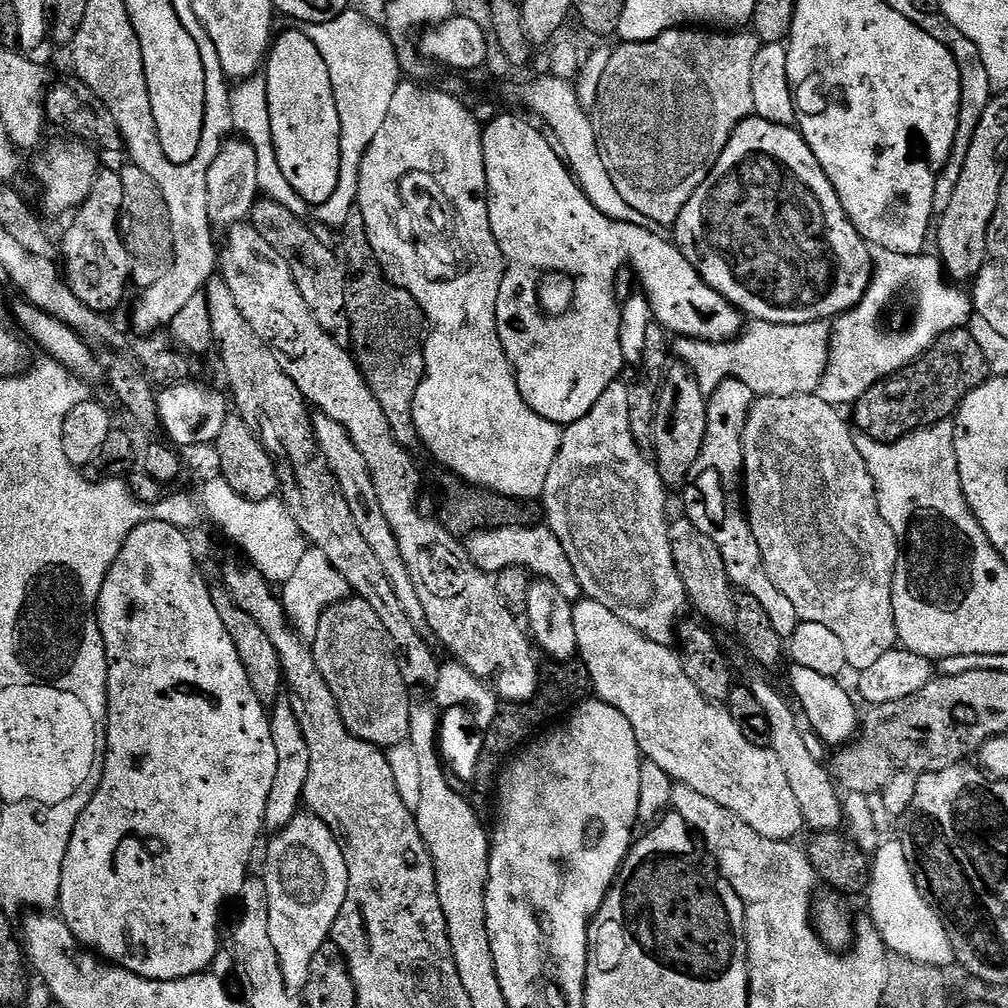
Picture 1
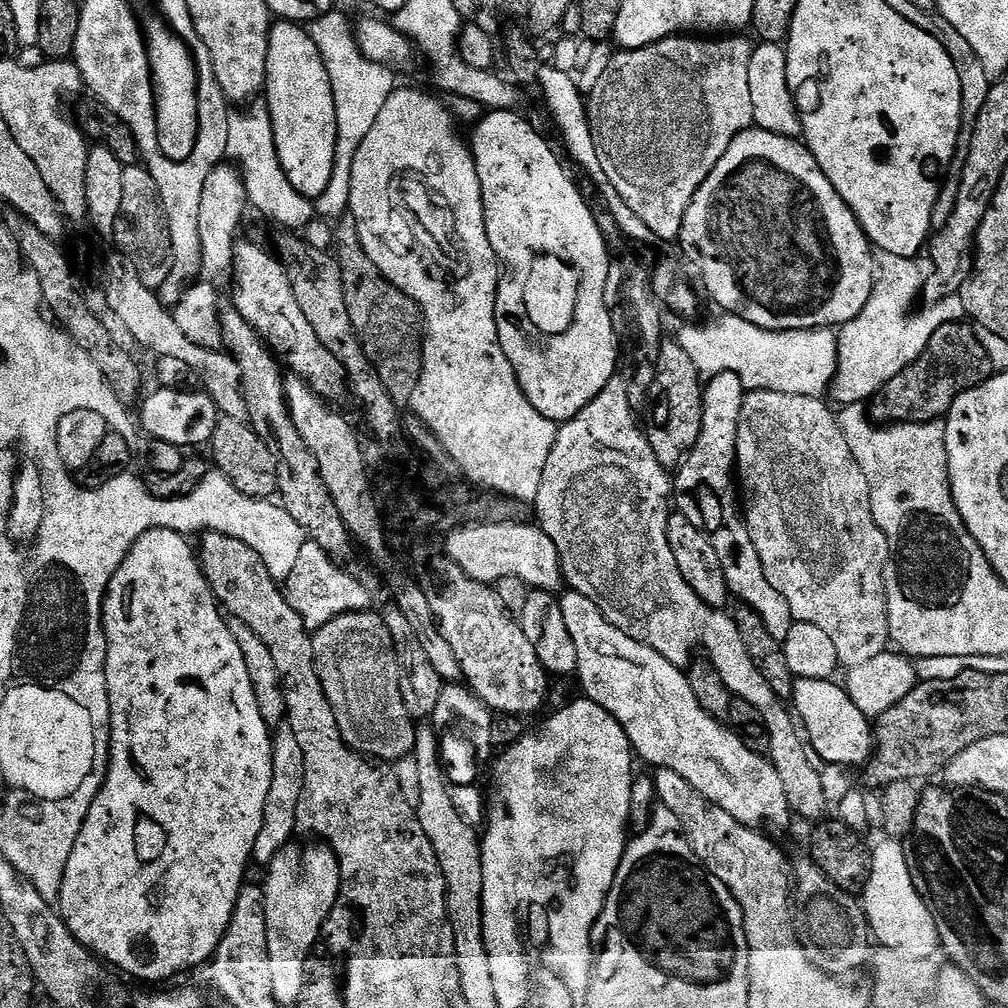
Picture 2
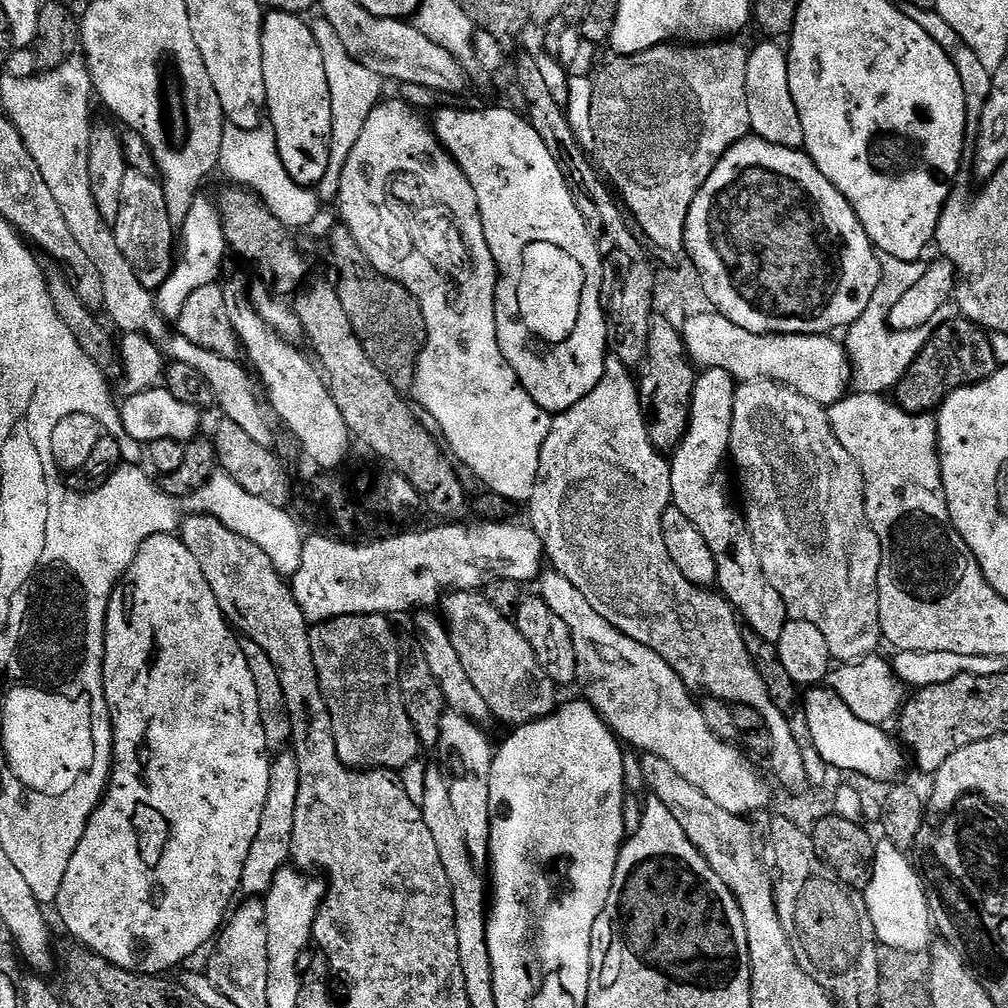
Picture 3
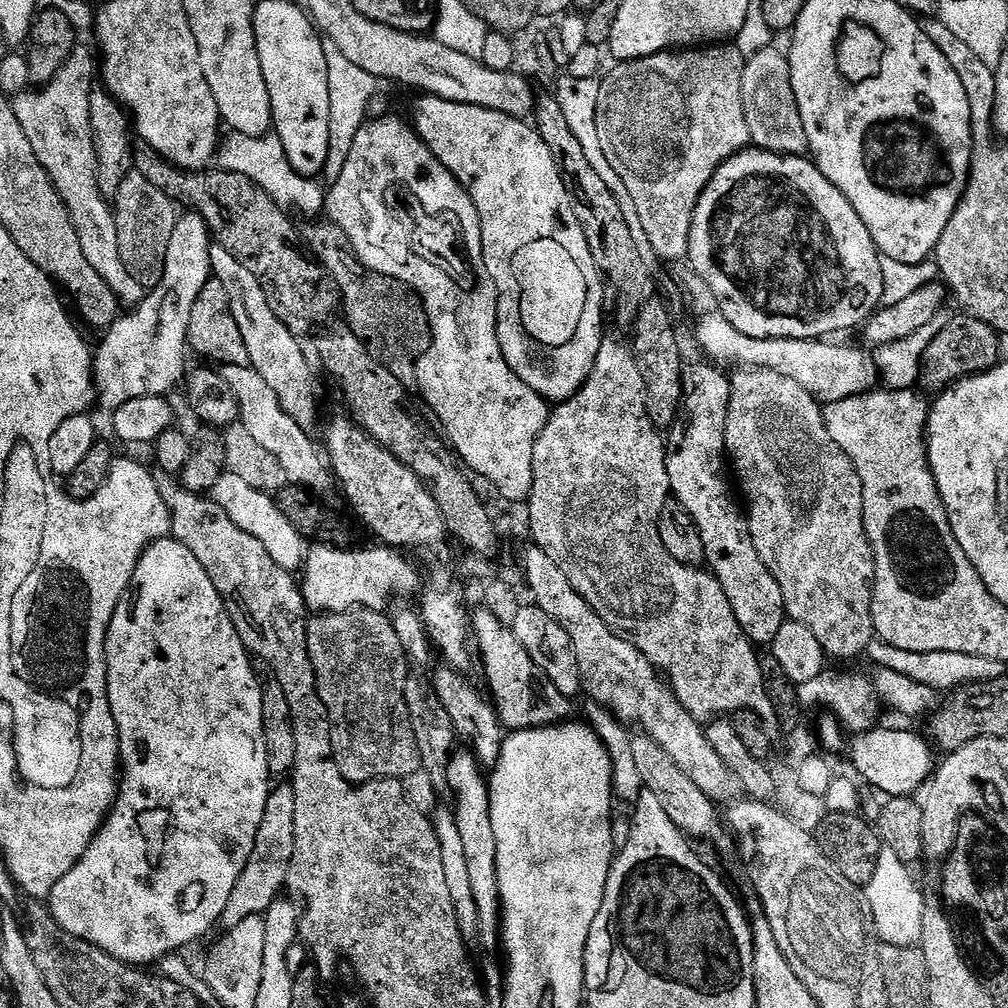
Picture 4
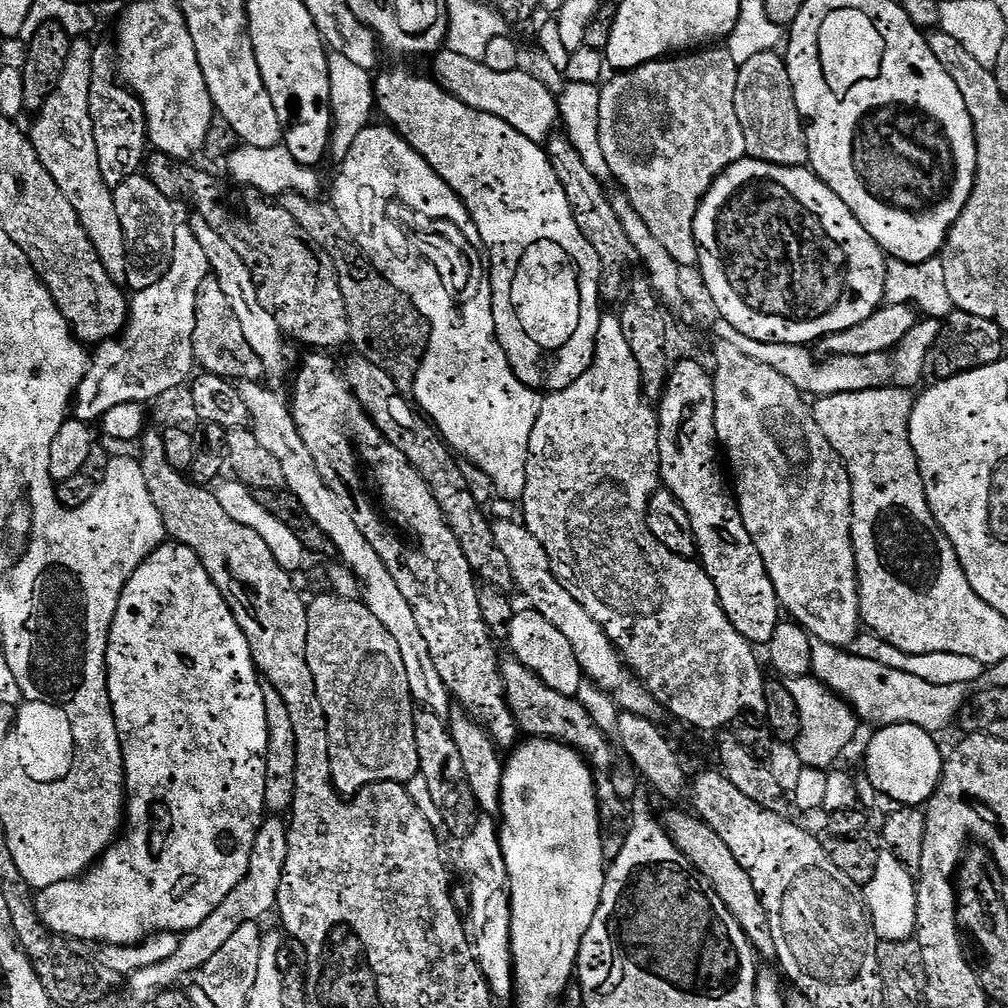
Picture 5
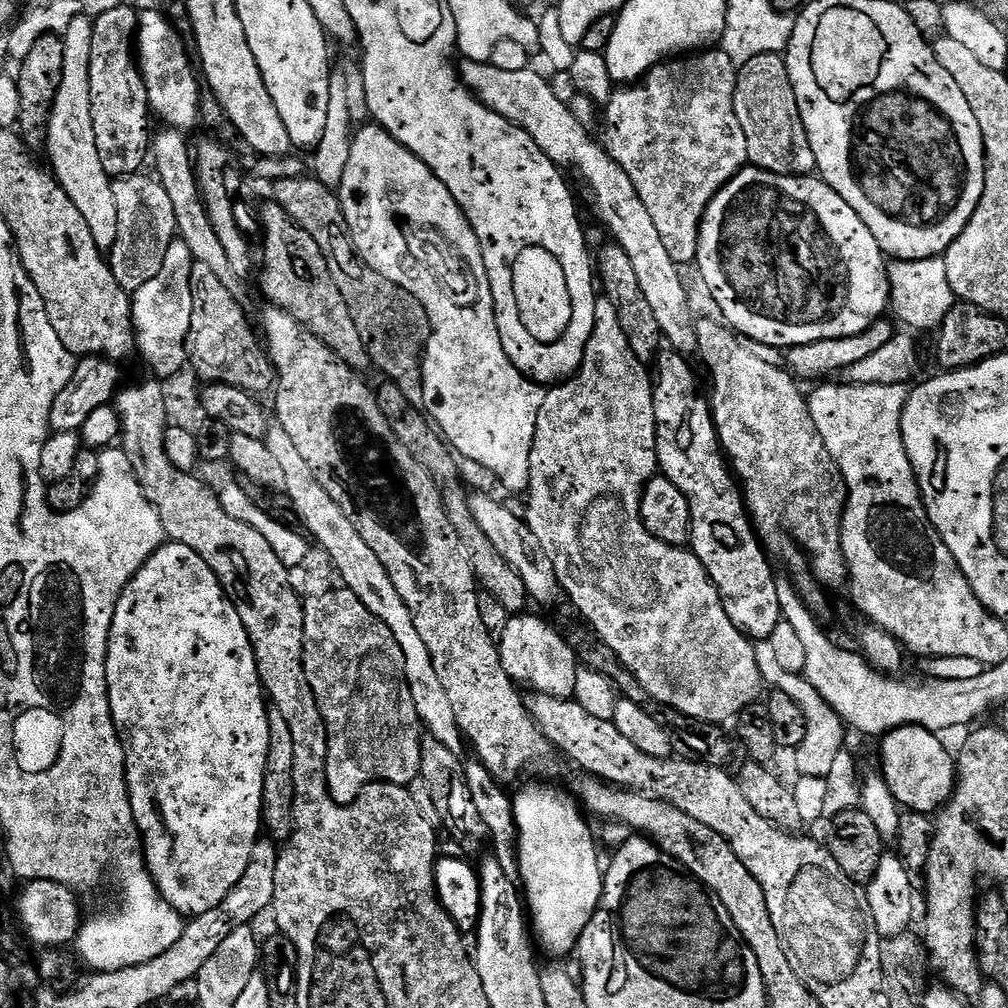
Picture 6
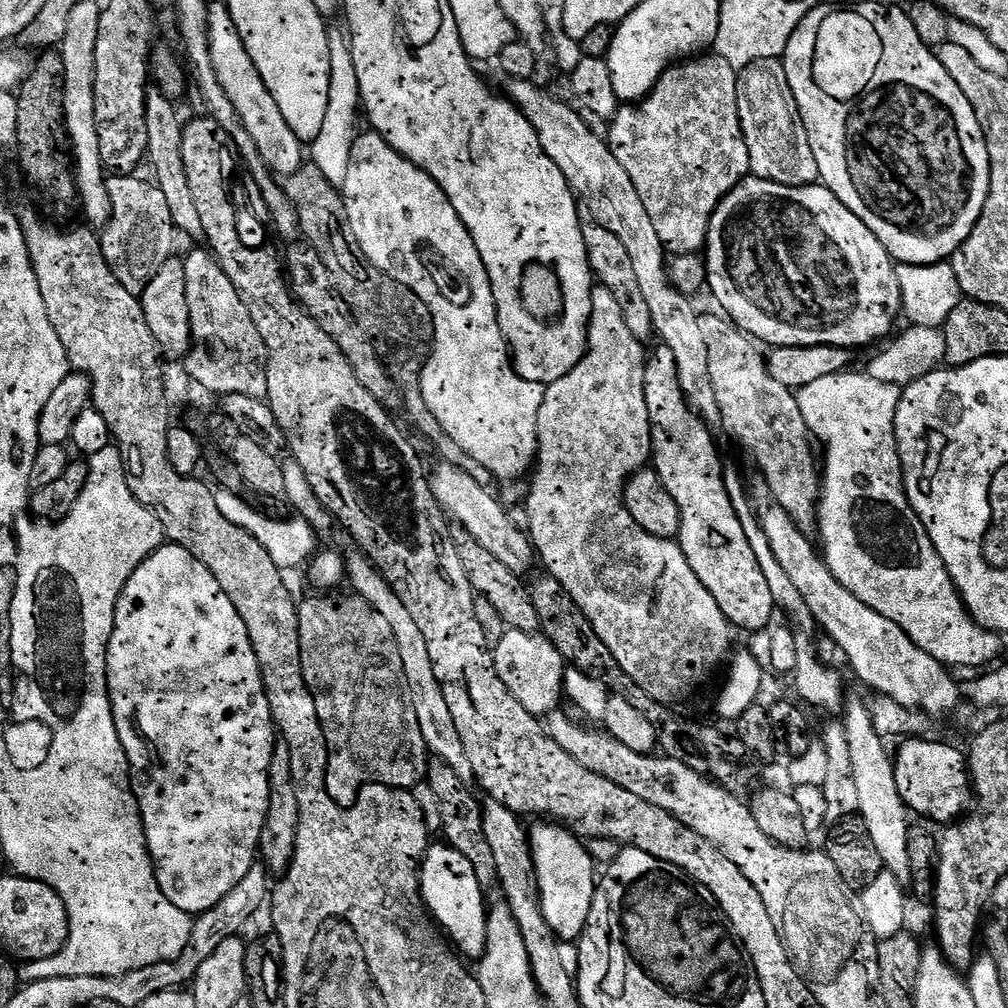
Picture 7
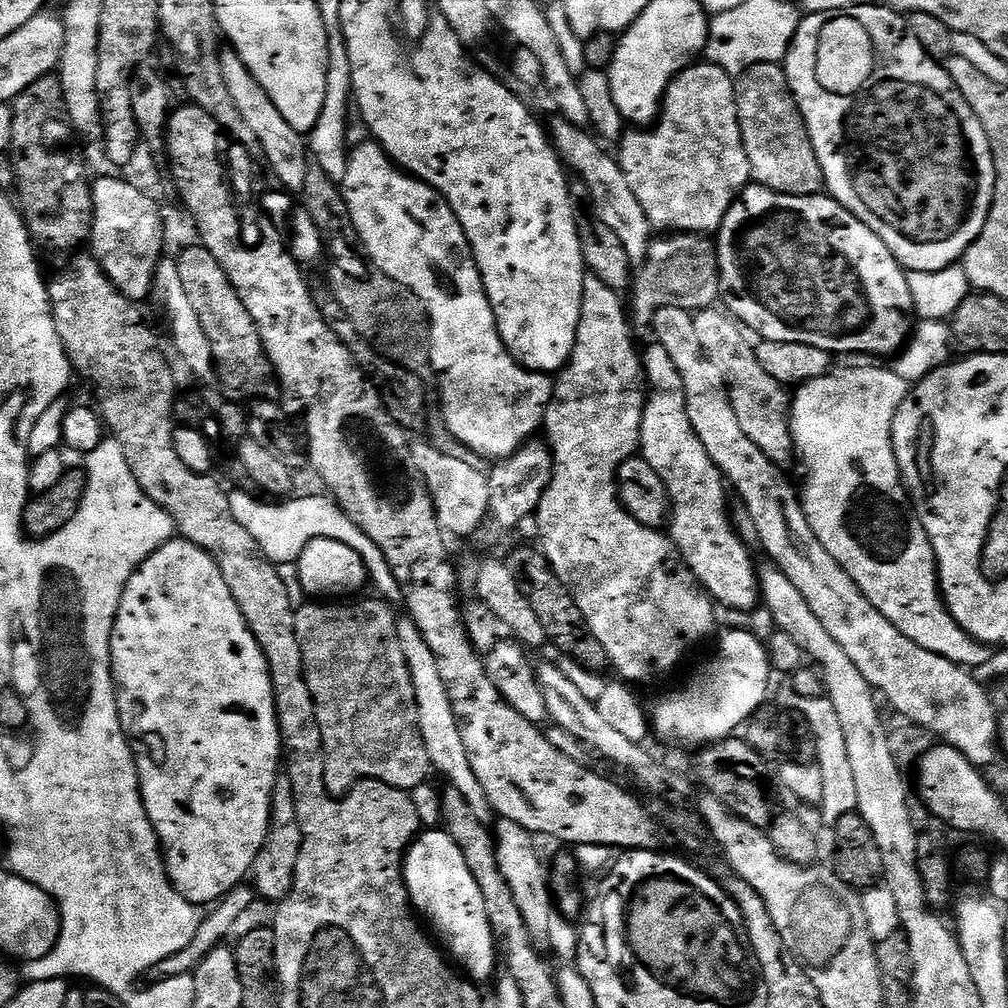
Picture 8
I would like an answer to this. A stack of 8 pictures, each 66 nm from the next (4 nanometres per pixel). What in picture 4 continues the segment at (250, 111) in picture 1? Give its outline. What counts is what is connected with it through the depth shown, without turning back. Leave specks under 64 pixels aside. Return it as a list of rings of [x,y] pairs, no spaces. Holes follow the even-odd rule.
[[[229,131],[219,141],[214,160],[225,172],[242,174],[246,178],[250,178],[262,190],[266,190],[266,194],[270,194],[270,198],[285,210],[291,210],[293,213],[301,212],[304,216],[312,216],[308,218],[319,217],[316,215],[319,212],[321,215],[325,211],[325,189],[323,187],[320,189],[316,185],[315,179],[298,174],[294,170],[294,166],[290,166],[290,162],[286,158],[286,150],[282,150],[282,142],[274,134],[247,136]]]

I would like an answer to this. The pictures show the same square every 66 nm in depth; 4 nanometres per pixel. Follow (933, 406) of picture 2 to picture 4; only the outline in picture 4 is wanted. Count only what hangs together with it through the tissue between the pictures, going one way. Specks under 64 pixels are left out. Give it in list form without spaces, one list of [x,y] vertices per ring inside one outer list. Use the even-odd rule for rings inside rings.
[[[967,314],[959,315],[953,315],[942,332],[925,348],[918,381],[919,387],[925,393],[939,394],[944,389],[951,388],[957,380],[962,380],[966,376],[976,376],[979,372],[988,372],[1001,363],[998,333],[978,318]]]

